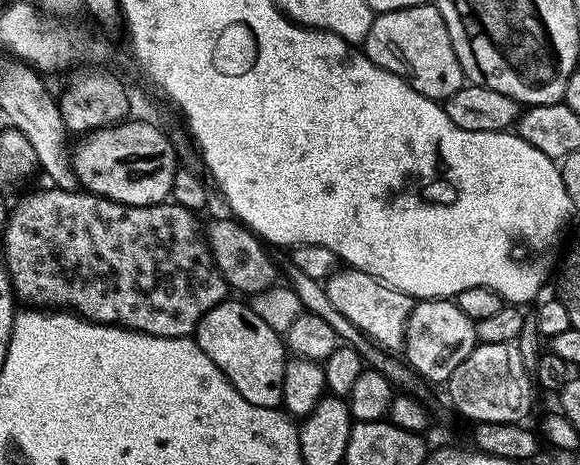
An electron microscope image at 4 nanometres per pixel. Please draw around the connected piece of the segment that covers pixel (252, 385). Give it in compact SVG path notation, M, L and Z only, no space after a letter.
M231 300L219 302L214 308L210 308L210 312L206 312L206 316L202 316L202 320L194 331L194 341L200 345L202 352L206 352L206 356L210 356L213 364L224 373L226 380L234 384L237 392L246 400L250 400L250 404L258 404L262 408L281 405L283 372L286 363L284 339L278 331L270 328L270 324L266 324L266 320L262 320L262 316L253 312L251 305L244 303L243 306L242 303L231 302Z

